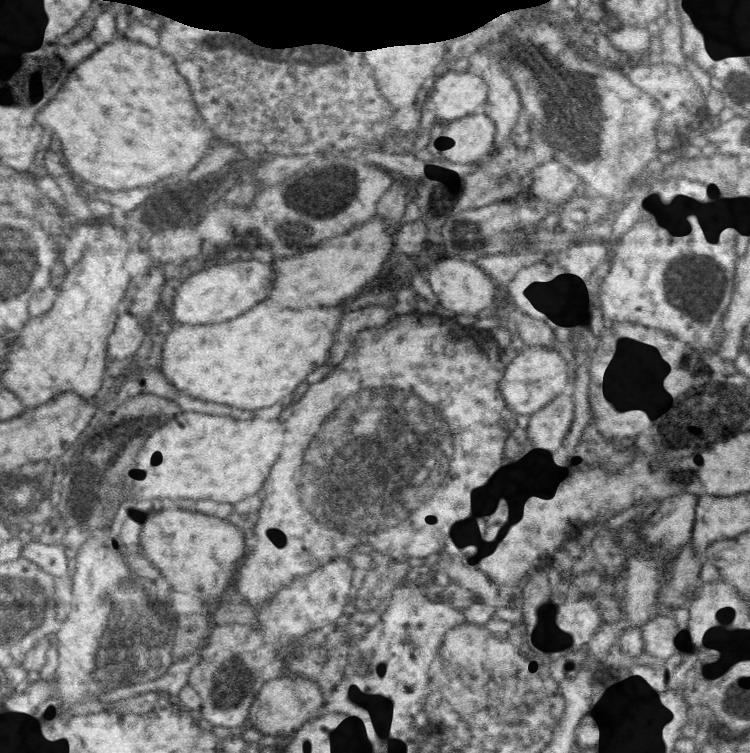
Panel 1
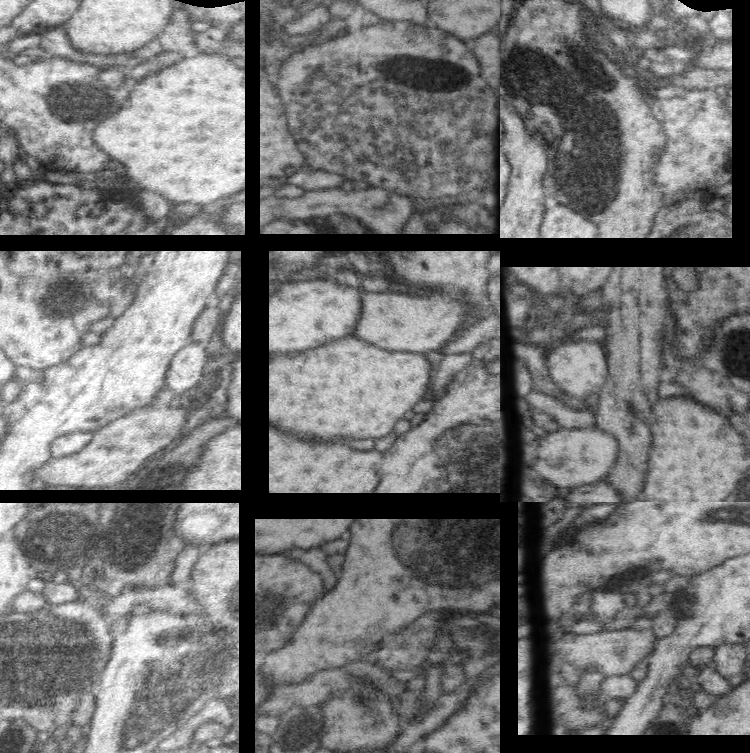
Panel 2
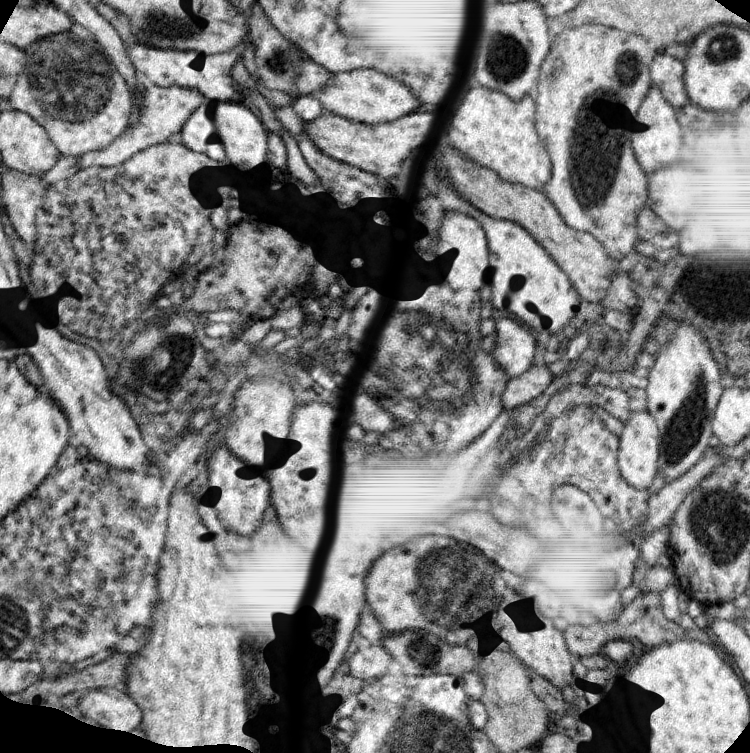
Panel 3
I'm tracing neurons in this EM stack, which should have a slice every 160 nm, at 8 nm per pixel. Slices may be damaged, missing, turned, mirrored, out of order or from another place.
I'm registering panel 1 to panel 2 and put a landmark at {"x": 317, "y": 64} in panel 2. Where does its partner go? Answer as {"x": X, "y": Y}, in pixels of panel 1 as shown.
{"x": 207, "y": 43}

